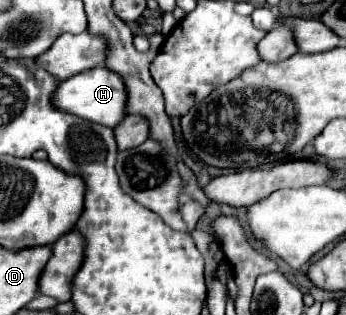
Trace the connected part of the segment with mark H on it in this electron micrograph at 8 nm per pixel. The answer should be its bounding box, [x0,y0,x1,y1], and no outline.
[53,67,127,127]

